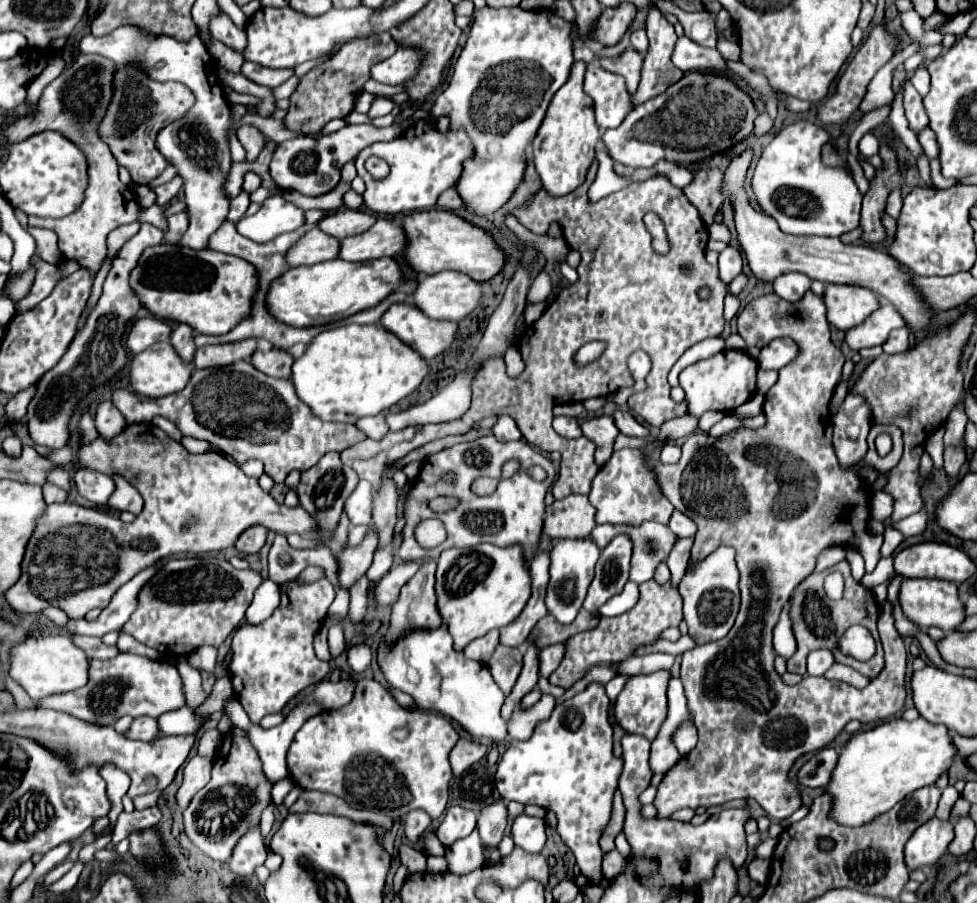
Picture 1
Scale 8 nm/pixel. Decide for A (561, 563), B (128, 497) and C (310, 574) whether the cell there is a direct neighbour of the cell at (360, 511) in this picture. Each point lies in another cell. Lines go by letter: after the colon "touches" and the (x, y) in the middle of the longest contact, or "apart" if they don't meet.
A: apart
B: apart
C: apart

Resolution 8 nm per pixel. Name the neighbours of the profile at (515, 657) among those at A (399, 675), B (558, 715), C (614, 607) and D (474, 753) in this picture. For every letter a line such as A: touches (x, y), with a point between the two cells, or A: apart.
A: touches (494, 680)
B: apart
C: apart
D: apart

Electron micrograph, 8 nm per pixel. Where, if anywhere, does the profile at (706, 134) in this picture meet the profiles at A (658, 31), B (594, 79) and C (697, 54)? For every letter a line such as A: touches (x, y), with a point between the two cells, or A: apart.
A: touches (660, 92)
B: touches (619, 123)
C: touches (704, 71)

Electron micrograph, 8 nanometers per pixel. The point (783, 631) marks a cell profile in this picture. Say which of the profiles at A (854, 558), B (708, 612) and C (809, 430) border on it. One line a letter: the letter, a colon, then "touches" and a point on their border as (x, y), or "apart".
A: apart
B: apart
C: touches (774, 624)

